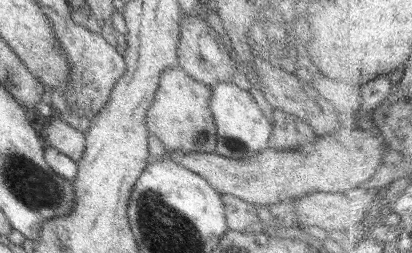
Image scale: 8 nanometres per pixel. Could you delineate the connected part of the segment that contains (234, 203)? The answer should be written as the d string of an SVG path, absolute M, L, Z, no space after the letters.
M221 194L225 225L228 229L239 233L262 232L262 224L255 215L253 204L246 204L242 200L229 194Z

